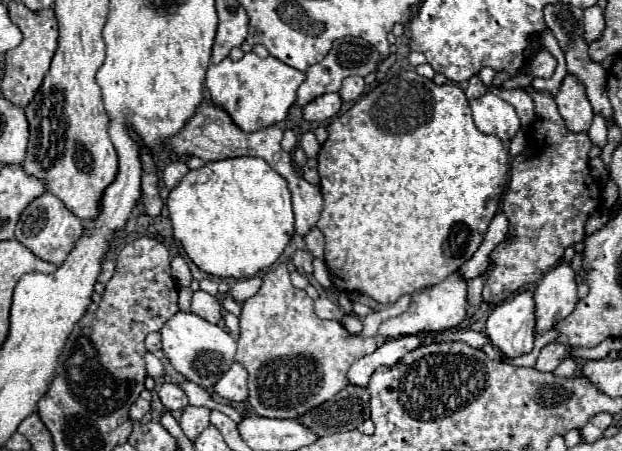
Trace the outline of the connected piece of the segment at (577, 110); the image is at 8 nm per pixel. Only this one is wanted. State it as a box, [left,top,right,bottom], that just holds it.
[555,74,593,132]

